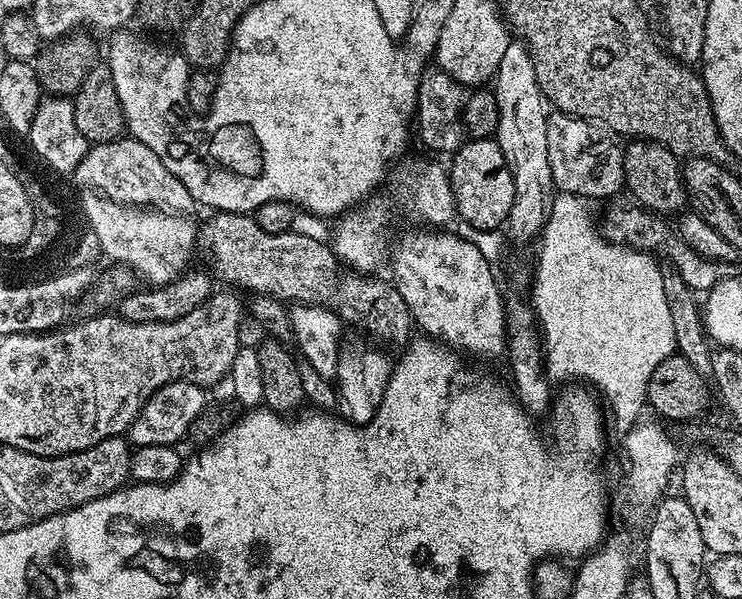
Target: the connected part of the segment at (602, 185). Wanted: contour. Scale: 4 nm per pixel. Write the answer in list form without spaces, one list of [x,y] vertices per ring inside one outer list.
[[[559,110],[551,111],[547,117],[548,162],[553,185],[560,192],[594,200],[608,198],[625,187],[623,147],[614,143],[616,138],[608,125]]]

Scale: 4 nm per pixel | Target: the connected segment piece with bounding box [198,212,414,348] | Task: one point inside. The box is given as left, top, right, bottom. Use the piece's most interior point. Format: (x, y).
(289, 265)

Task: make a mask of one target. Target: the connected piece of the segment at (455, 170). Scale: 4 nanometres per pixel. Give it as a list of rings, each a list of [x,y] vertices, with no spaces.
[[[469,139],[451,157],[448,171],[455,213],[465,225],[480,231],[498,230],[508,219],[514,202],[515,182],[495,139]]]

